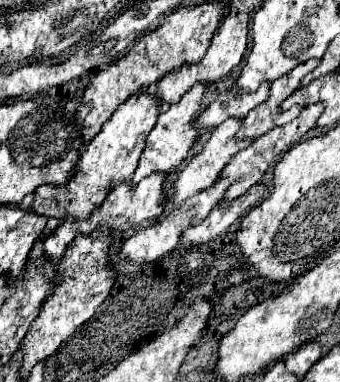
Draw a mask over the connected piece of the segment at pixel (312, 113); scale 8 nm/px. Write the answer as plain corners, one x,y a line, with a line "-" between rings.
314,103
314,105
308,105
298,117
304,119
302,123
306,123
308,127
314,129
314,125
316,125
316,121
318,121
318,117
320,117
322,111
324,111
324,105
322,105
322,103

